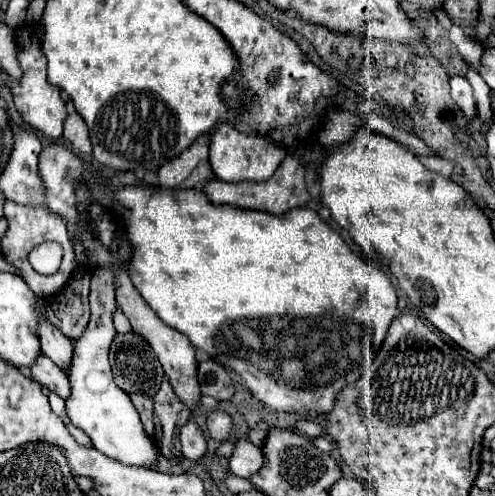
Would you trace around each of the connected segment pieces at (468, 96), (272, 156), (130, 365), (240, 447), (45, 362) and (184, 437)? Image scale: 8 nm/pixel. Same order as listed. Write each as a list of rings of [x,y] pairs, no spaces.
[[[454,75],[450,79],[450,87],[452,87],[452,97],[454,101],[460,105],[460,109],[464,109],[468,121],[474,117],[476,113],[476,101],[474,101],[474,95],[472,95],[472,85],[468,83],[466,77],[462,75]]]
[[[220,125],[210,137],[210,165],[220,181],[266,181],[272,177],[276,167],[284,161],[286,149],[264,135],[246,135],[232,125]]]
[[[136,333],[116,335],[110,349],[110,365],[116,385],[126,393],[154,397],[164,379],[164,369],[150,345]]]
[[[248,437],[234,439],[234,451],[230,455],[230,473],[248,479],[262,467],[262,449],[250,443]]]
[[[40,355],[38,361],[32,365],[32,377],[40,383],[46,385],[50,391],[58,393],[62,399],[66,399],[72,391],[72,387],[68,385],[68,375],[64,371],[60,371],[54,361],[50,361],[46,355]]]
[[[190,419],[182,429],[180,429],[180,441],[182,441],[182,455],[186,459],[198,461],[204,457],[208,445],[206,445],[206,437],[202,433],[202,429],[198,427],[198,423],[194,419]]]

